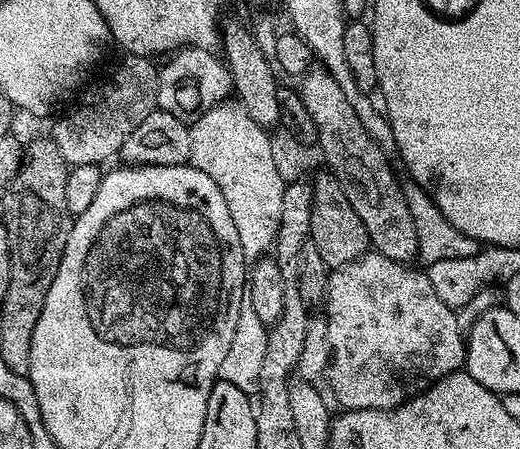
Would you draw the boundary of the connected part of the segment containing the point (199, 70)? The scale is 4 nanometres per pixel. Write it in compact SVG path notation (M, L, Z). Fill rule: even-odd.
M182 47L172 52L157 73L158 108L188 120L209 111L217 103L226 102L233 91L233 78L224 58L215 56L213 51L204 51L201 47Z

